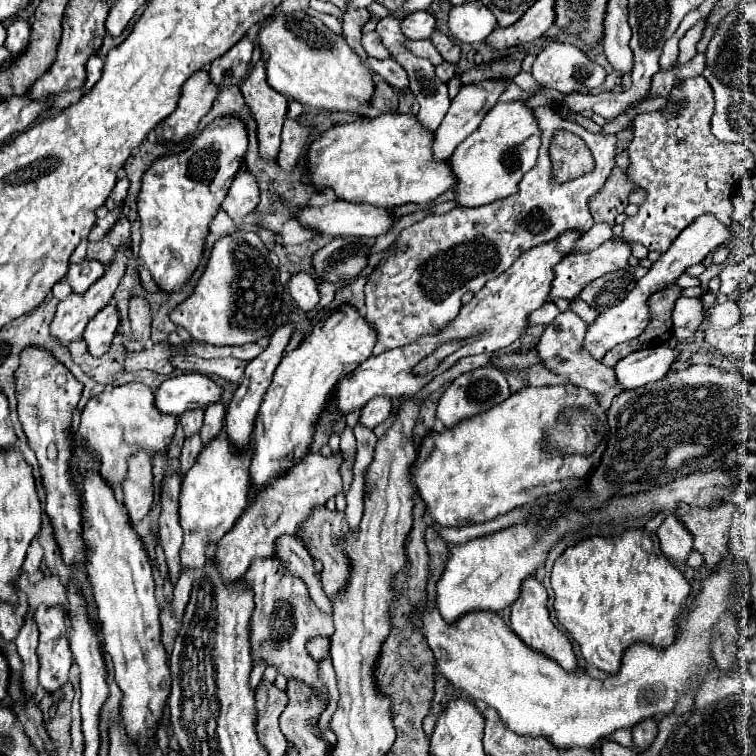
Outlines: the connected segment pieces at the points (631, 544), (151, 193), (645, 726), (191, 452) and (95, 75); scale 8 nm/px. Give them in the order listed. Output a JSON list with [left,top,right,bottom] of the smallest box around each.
[[551,529,691,675],[137,115,257,291],[631,719,657,751],[179,435,201,473],[81,55,103,93]]

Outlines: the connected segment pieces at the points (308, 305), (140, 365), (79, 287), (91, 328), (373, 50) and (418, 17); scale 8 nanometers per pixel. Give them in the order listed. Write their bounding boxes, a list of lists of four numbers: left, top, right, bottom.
[[289,273,319,313],[123,343,173,375],[67,259,105,293],[85,305,119,357],[361,31,391,59],[401,11,435,39]]

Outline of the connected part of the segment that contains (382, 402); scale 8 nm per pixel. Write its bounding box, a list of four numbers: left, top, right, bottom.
[361,397,393,429]

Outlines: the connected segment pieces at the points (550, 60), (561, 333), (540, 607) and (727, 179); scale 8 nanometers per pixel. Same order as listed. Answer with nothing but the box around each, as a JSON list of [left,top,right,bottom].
[[531,43,605,93],[537,311,621,393],[511,577,577,673],[623,75,755,251]]

